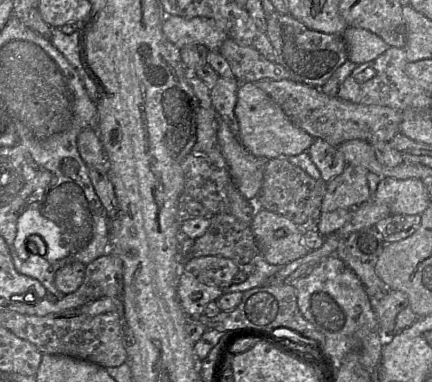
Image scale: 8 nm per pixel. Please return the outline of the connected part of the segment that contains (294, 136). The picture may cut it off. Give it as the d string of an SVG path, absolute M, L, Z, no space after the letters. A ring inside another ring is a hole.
M252 82L239 85L234 112L242 144L261 159L269 160L308 152L315 140L313 136L297 127L273 99Z

